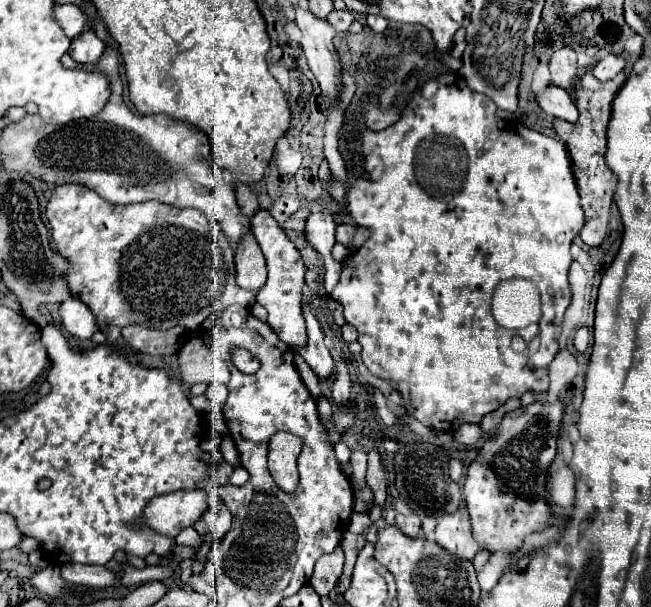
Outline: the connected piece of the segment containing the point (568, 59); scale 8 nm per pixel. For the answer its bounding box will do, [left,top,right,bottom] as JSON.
[549,47,577,89]

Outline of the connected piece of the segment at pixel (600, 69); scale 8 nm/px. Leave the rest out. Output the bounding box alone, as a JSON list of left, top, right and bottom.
[593,55,625,81]

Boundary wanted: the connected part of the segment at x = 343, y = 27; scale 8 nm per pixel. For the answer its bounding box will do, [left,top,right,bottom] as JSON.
[327,9,353,33]

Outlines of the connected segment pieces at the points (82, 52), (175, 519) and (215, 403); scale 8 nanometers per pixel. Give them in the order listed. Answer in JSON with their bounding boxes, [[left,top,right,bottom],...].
[[69,31,105,65],[139,489,211,539],[205,385,227,409]]

